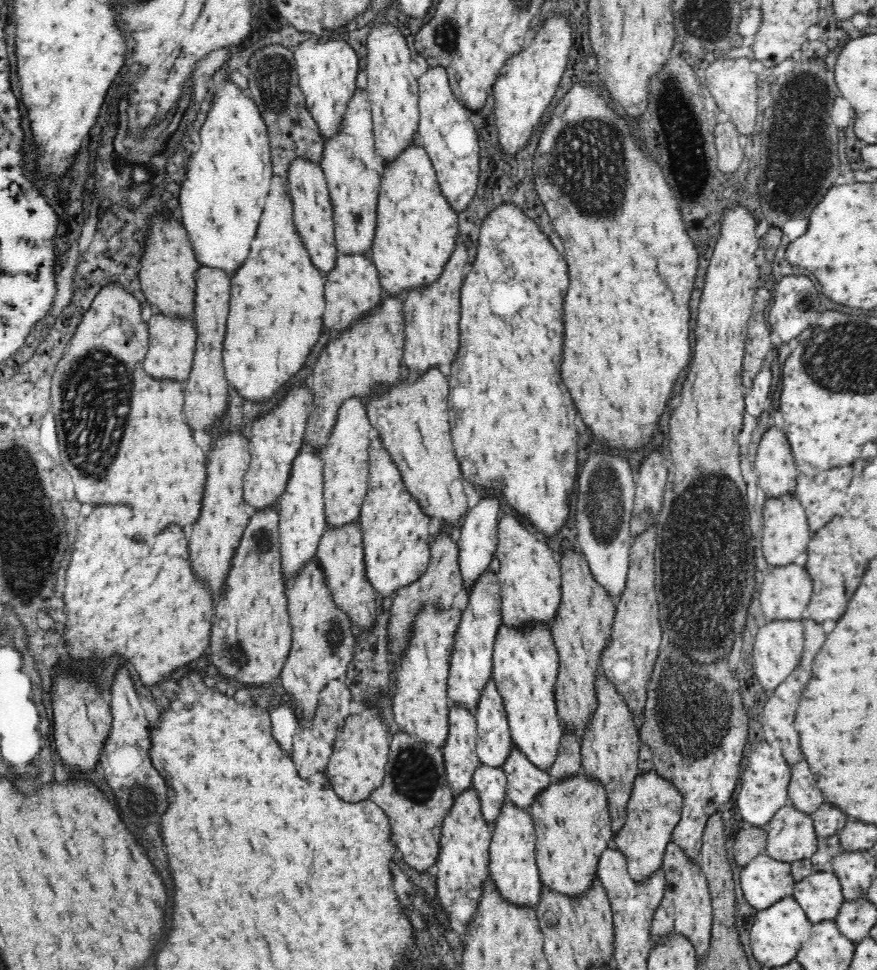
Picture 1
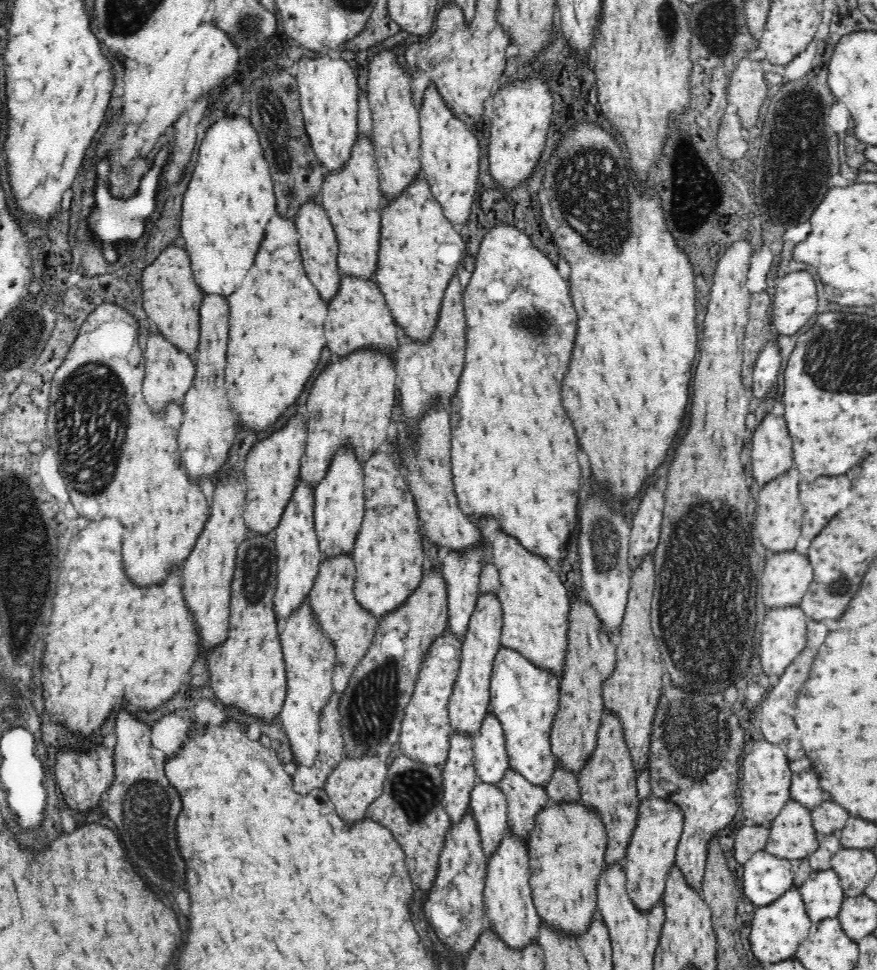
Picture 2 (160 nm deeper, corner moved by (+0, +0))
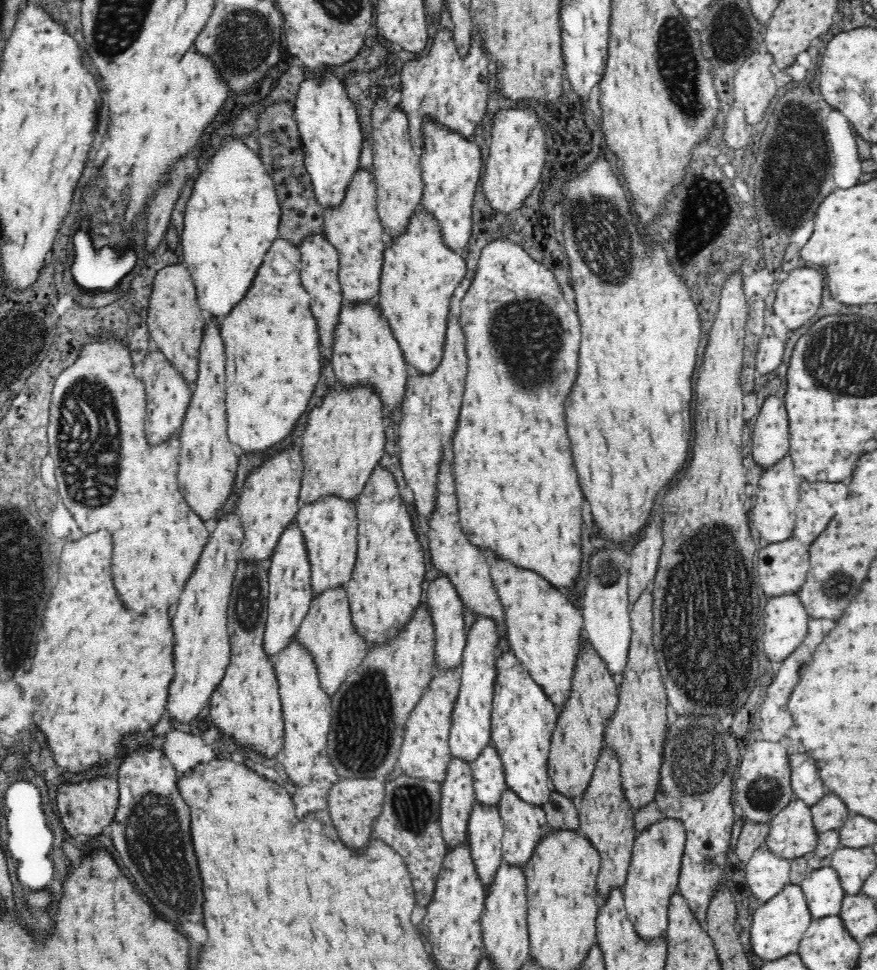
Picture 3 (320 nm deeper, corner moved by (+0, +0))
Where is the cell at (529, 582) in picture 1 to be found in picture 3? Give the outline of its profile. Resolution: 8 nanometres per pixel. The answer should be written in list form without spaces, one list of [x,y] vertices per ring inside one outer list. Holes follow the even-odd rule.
[[[490,547],[484,551],[505,614],[502,638],[561,711],[561,706],[570,695],[573,666],[584,634],[581,610],[538,571],[520,568],[512,560],[498,556]]]

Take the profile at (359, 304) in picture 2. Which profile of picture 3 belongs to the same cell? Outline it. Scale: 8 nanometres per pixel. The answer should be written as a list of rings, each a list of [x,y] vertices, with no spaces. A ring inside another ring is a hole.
[[[374,300],[347,301],[342,304],[333,330],[330,363],[337,382],[354,385],[362,383],[362,380],[370,380],[381,392],[388,413],[392,414],[400,406],[409,369],[388,317]]]

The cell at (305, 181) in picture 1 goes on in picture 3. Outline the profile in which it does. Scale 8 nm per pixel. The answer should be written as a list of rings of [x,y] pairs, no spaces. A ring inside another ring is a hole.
[[[320,232],[306,235],[300,243],[300,250],[302,250],[302,284],[306,284],[306,290],[312,296],[312,312],[318,320],[318,326],[322,328],[322,342],[328,344],[328,350],[331,350],[333,330],[340,307],[344,303],[339,282],[338,249],[330,243],[324,232]]]

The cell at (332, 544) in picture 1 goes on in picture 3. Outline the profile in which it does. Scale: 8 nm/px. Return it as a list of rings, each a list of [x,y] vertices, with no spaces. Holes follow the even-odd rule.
[[[345,585],[325,588],[313,596],[296,636],[313,653],[322,687],[331,696],[341,688],[350,672],[362,664],[370,646],[354,625]]]

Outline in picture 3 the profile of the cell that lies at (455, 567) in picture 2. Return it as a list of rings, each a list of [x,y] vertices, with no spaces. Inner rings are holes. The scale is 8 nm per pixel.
[[[439,575],[432,581],[427,590],[426,603],[429,604],[430,611],[433,612],[436,630],[437,668],[460,666],[467,643],[466,620],[464,620],[464,610],[466,605],[452,583],[448,575]]]

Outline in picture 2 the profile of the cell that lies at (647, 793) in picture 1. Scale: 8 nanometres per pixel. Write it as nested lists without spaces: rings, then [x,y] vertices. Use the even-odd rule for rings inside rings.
[[[650,793],[637,806],[637,819],[623,856],[625,884],[634,904],[647,909],[663,896],[670,865],[675,862],[675,850],[683,829],[683,814],[678,803]]]

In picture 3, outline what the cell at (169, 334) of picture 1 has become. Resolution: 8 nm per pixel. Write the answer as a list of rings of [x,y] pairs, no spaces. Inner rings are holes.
[[[160,349],[147,352],[138,375],[144,379],[146,389],[146,430],[150,442],[158,442],[172,433],[180,432],[181,422],[193,395],[192,384],[188,384],[185,376],[170,363],[170,359]]]

